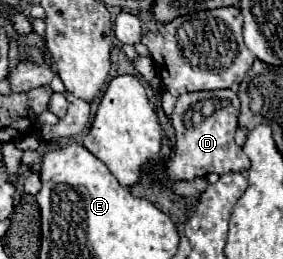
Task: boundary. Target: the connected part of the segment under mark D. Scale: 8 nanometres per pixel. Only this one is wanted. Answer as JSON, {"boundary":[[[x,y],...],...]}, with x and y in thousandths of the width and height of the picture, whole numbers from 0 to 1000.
{"boundary":[[[763,344],[763,351],[700,351],[636,367],[601,444],[608,490],[622,506],[622,575],[608,629],[594,629],[594,676],[629,691],[678,699],[686,683],[721,683],[735,668],[813,668],[848,660],[869,668],[883,653],[883,614],[834,560],[827,514],[841,498],[841,436],[848,436],[848,382],[813,344]]]}

